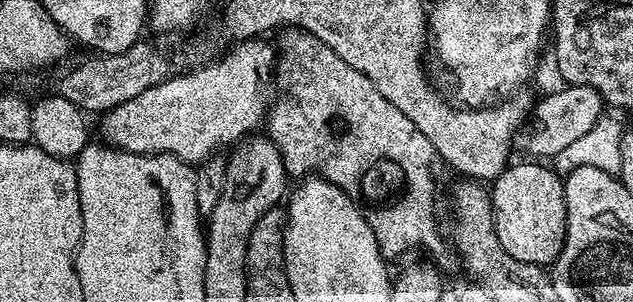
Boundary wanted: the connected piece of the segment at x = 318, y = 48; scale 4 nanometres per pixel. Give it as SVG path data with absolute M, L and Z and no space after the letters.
M291 26L283 34L277 43L277 84L279 80L283 93L276 100L274 97L265 128L271 131L269 140L280 150L288 177L306 178L314 174L351 194L360 187L363 172L369 170L371 164L379 160L392 160L404 172L401 191L397 196L399 201L396 204L384 203L384 208L377 209L369 216L384 260L394 262L410 248L424 248L431 252L432 261L439 260L435 262L440 269L456 266L452 249L443 248L443 240L439 237L439 220L435 217L435 172L431 169L437 164L437 157L429 138L425 138L425 134L421 134L421 130L417 130L417 126L413 126L413 122L409 122L409 118L405 118L405 114L401 114L401 110L397 110L397 106L393 106L393 102L389 102L389 98L385 98L385 94L381 94L381 90L377 90L369 78L365 78L365 74L361 74L361 70L349 66L349 62L345 62L345 58L338 56L328 44L303 28Z

